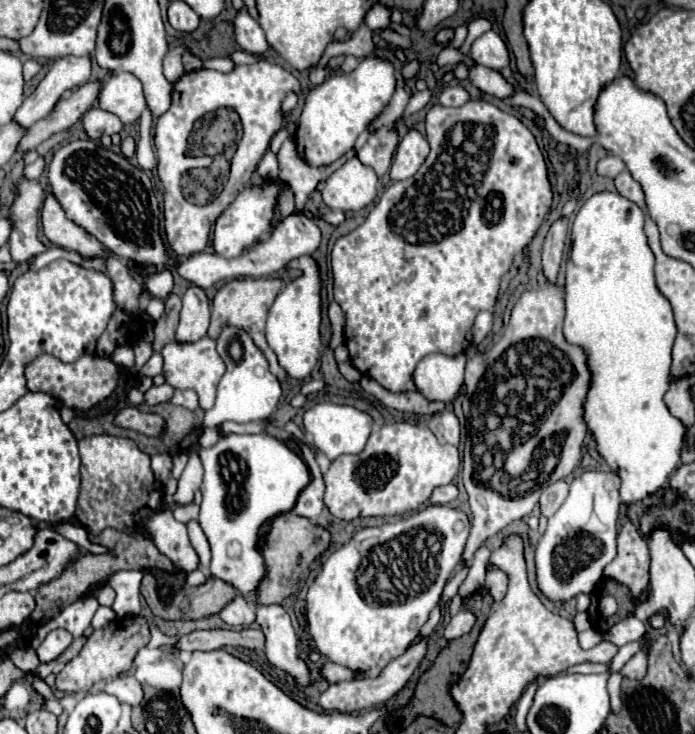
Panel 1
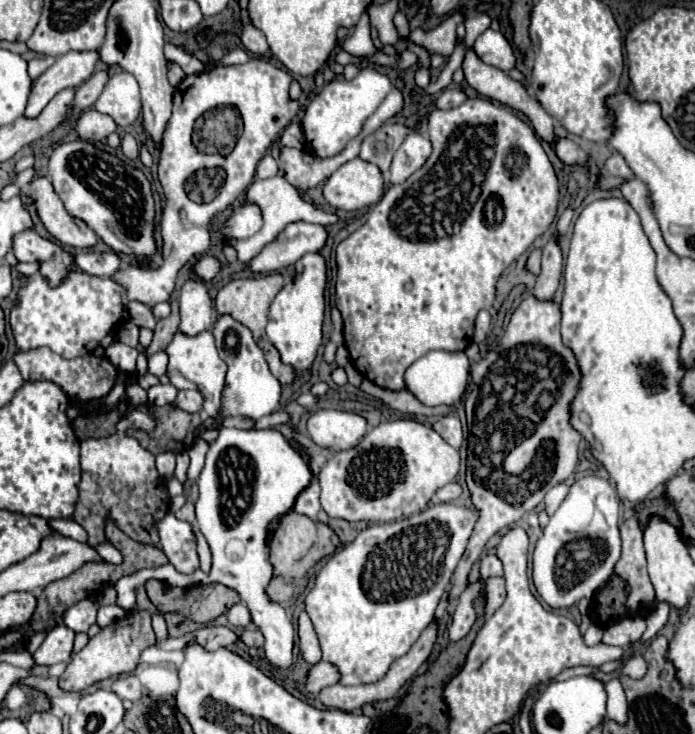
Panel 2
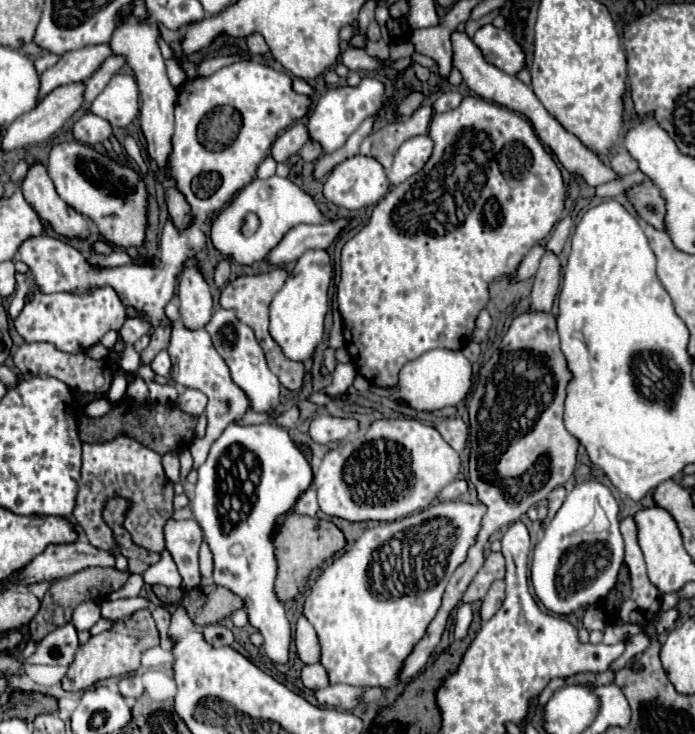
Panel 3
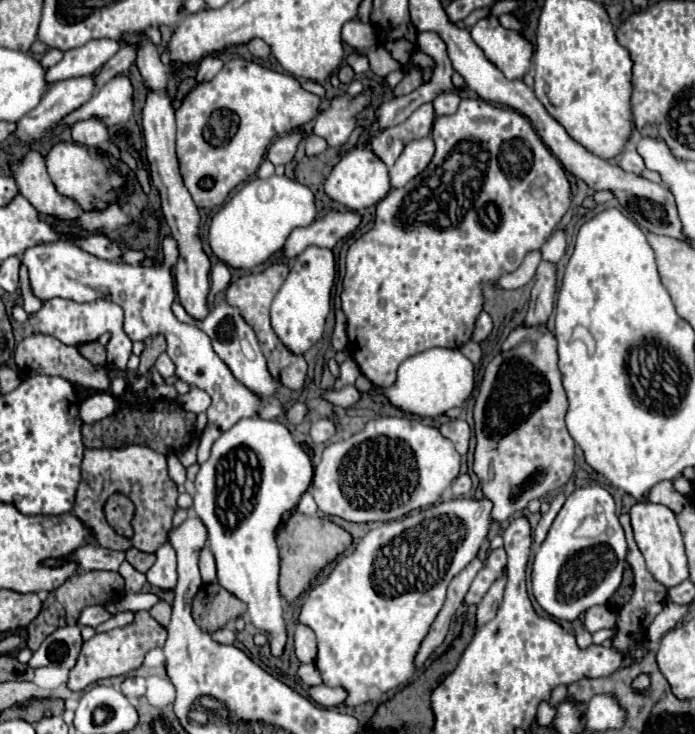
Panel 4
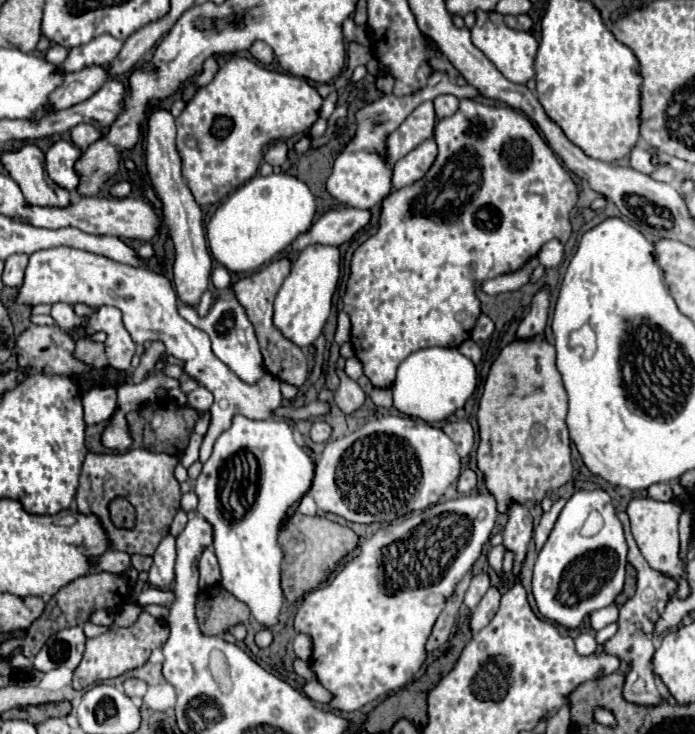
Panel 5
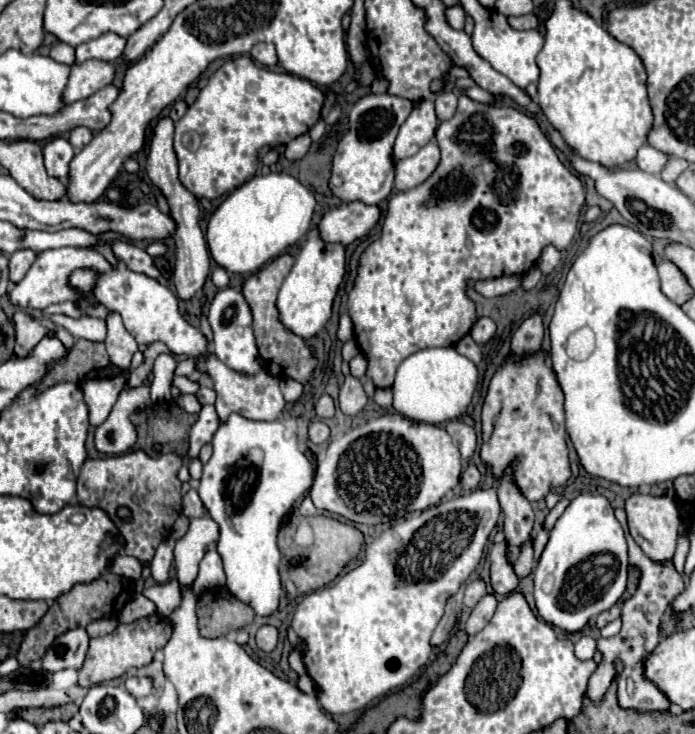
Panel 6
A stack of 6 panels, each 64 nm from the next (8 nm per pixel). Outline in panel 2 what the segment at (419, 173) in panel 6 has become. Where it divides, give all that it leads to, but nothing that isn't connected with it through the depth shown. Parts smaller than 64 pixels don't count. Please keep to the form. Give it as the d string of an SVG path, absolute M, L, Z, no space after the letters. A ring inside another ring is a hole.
M422 132L406 136L402 146L396 150L390 166L390 184L402 184L410 174L420 170L432 152L432 142Z

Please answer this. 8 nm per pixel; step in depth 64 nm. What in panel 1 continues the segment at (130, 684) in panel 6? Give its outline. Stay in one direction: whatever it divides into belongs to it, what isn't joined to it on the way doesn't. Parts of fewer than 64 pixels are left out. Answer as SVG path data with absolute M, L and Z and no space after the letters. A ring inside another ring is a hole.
M122 674L106 682L104 692L114 694L120 702L126 702L130 706L136 706L142 702L142 686L132 674Z

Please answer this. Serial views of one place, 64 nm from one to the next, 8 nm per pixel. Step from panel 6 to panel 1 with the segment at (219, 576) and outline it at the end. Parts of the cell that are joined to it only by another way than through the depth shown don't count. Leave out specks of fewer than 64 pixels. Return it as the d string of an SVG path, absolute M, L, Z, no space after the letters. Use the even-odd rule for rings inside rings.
M188 522L188 536L190 536L190 542L198 554L199 564L202 568L208 568L210 566L210 546L208 546L208 540L204 536L204 532L200 530L198 522Z

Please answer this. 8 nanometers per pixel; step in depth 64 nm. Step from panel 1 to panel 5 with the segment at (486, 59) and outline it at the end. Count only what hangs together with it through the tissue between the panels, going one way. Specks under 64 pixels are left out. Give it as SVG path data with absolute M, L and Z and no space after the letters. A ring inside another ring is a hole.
M474 12L476 24L470 30L472 32L472 44L488 56L488 60L512 82L526 84L530 78L534 78L534 58L538 52L538 40L530 32L518 32L504 24L504 16L498 12Z

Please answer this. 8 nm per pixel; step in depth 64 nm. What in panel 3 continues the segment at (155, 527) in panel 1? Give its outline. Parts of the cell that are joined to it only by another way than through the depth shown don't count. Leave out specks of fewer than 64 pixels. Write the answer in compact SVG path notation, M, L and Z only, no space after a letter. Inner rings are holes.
M194 518L182 522L168 520L164 536L166 536L166 548L170 550L182 576L182 590L188 592L196 588L202 582L198 572L198 550L202 544L202 528Z

